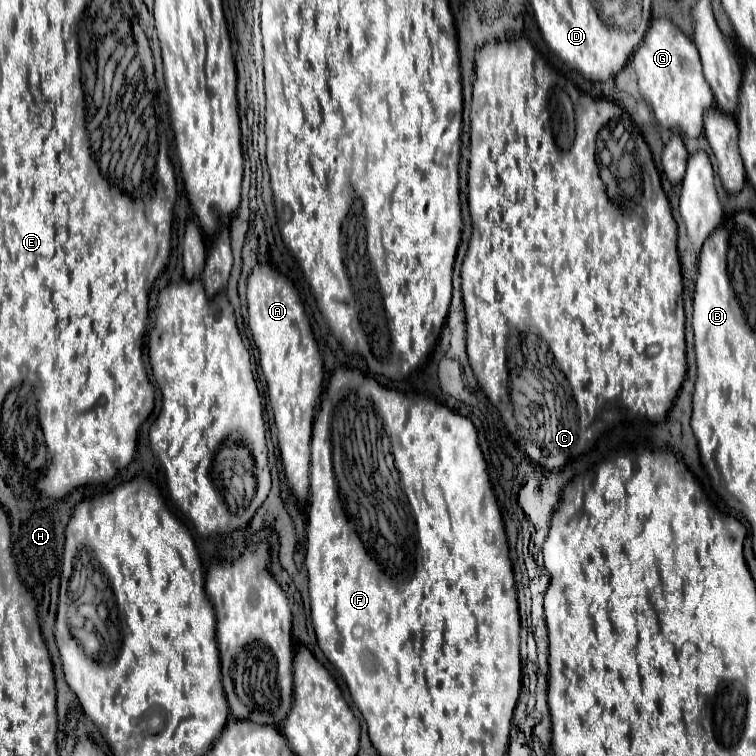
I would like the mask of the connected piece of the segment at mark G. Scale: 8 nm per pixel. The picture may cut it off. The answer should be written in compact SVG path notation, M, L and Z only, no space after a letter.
M652 19L638 51L632 57L638 87L654 111L660 127L682 129L688 137L700 137L704 131L704 113L714 107L712 89L708 87L696 45L668 19Z

